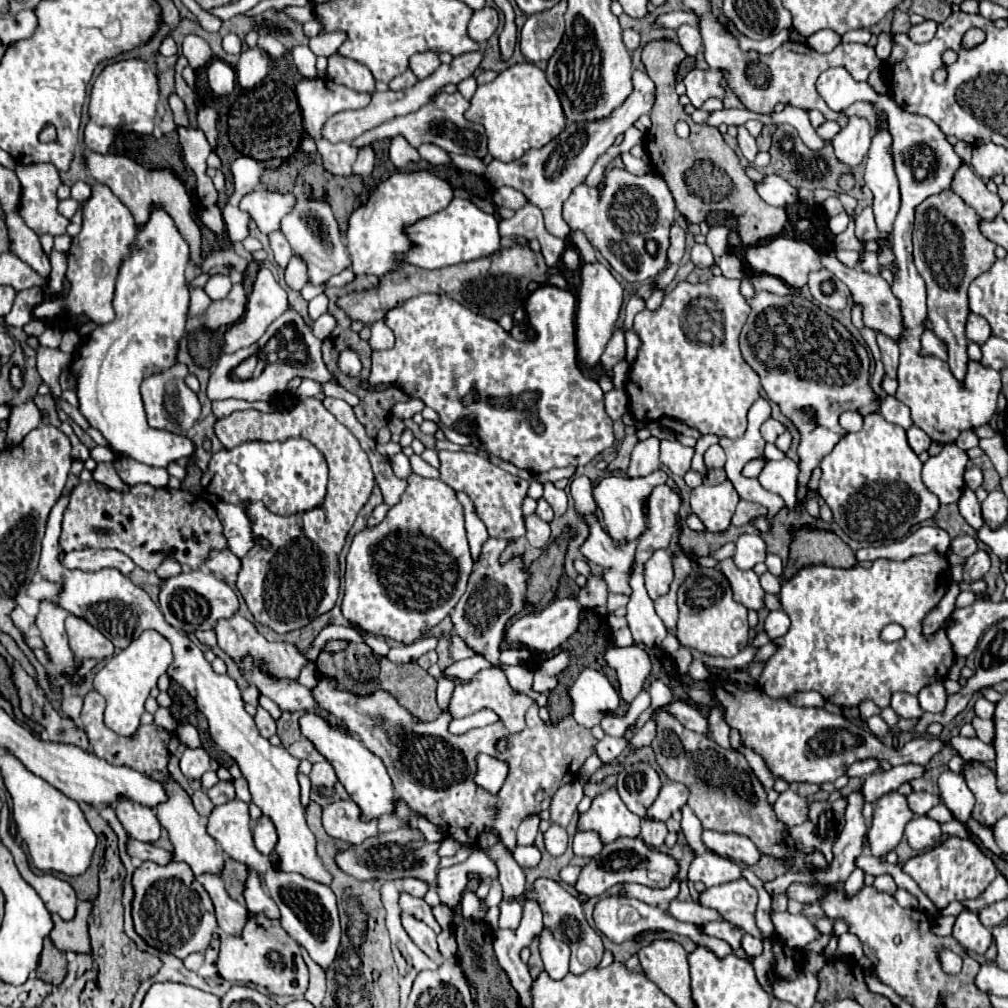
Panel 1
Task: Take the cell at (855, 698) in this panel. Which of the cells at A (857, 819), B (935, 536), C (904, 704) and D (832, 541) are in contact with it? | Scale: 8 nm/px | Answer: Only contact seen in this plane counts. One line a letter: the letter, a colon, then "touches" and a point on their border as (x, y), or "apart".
A: apart
B: touches (908, 558)
C: touches (900, 691)
D: touches (821, 564)

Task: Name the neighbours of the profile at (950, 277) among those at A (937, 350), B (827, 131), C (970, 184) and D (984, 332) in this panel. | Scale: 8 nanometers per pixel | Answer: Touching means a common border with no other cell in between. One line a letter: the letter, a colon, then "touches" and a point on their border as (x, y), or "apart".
A: touches (939, 338)
B: apart
C: touches (964, 202)
D: touches (965, 327)

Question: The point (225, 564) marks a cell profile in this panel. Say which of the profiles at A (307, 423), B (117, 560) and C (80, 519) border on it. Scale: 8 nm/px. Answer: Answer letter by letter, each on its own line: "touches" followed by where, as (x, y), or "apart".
A: touches (240, 567)
B: apart
C: touches (212, 551)

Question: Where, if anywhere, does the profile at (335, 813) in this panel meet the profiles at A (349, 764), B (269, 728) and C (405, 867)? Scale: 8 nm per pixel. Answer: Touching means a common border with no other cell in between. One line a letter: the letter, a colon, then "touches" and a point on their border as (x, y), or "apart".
A: touches (360, 811)
B: apart
C: touches (362, 841)

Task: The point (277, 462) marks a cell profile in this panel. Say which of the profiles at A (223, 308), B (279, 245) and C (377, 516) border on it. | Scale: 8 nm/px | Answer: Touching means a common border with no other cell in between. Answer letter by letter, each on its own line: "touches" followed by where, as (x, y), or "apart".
A: apart
B: apart
C: apart

